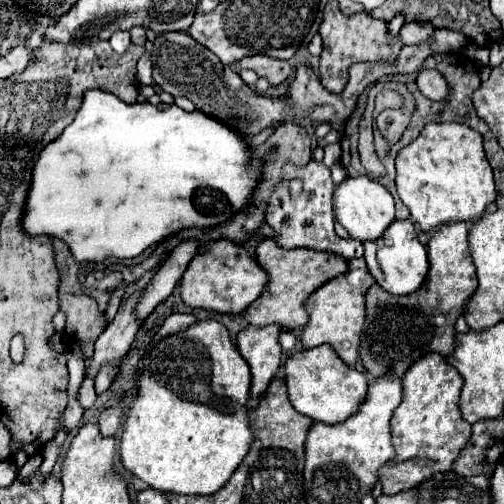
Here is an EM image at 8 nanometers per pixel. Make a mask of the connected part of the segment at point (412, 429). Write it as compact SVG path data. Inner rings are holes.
M426 354L408 368L402 378L402 402L390 420L396 456L378 472L378 482L382 484L384 494L416 488L420 480L430 478L434 472L452 470L452 462L472 434L472 426L462 420L458 408L462 384L462 376L440 354Z

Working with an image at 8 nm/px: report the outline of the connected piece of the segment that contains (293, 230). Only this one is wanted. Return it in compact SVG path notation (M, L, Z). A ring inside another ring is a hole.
M310 160L306 166L296 164L284 164L284 172L274 186L270 200L264 206L264 222L274 230L274 238L282 248L312 248L312 250L324 250L334 252L338 256L344 256L346 260L360 258L362 256L362 242L360 240L342 240L334 232L334 214L332 214L332 192L334 184L330 178L330 170L316 160ZM298 178L302 180L304 188L294 198L290 194L290 182Z

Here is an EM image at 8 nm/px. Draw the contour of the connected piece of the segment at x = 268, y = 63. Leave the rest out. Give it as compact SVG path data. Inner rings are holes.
M248 56L244 60L238 60L236 64L232 64L234 68L248 68L254 70L258 76L266 78L272 86L284 82L290 74L290 64L286 60L276 60L276 58L268 58L268 56Z

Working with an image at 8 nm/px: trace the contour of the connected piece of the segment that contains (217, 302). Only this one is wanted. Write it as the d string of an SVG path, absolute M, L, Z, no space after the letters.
M216 240L206 246L206 250L198 252L188 270L180 280L180 294L184 304L192 308L204 308L226 314L244 312L256 296L260 296L266 288L268 274L260 268L260 264L244 250L244 246L234 244L230 240Z

